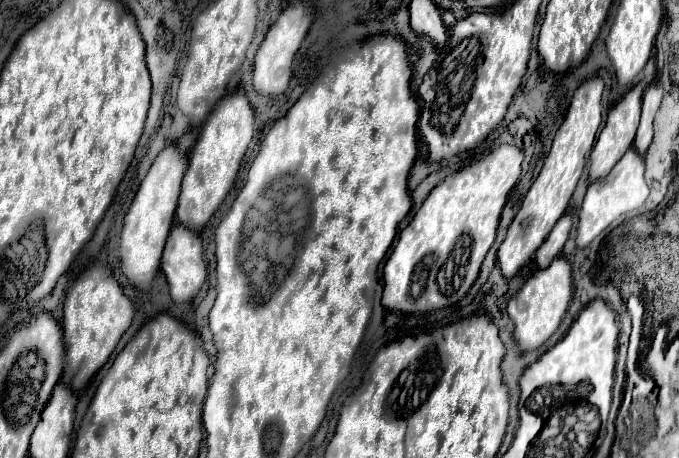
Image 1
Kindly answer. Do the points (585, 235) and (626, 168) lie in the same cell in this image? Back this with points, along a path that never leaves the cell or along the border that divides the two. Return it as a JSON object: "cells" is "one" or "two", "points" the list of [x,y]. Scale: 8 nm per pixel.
{"cells":"one","points":[[585,234]]}

